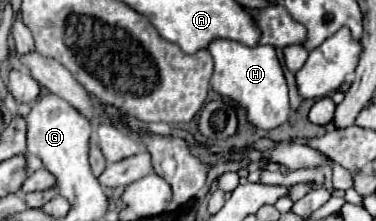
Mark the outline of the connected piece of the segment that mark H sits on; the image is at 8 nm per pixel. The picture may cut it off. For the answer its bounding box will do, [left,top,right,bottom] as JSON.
[207,39,289,129]

